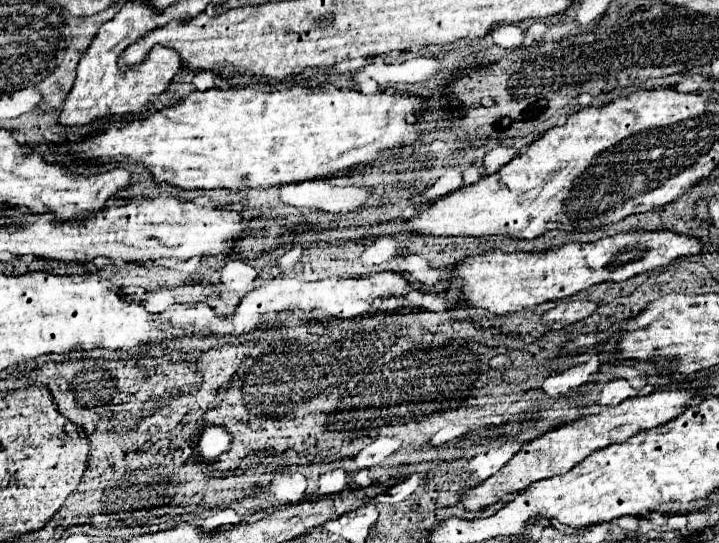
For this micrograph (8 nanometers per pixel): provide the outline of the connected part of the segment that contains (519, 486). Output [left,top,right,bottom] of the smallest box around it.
[461,388,703,510]

